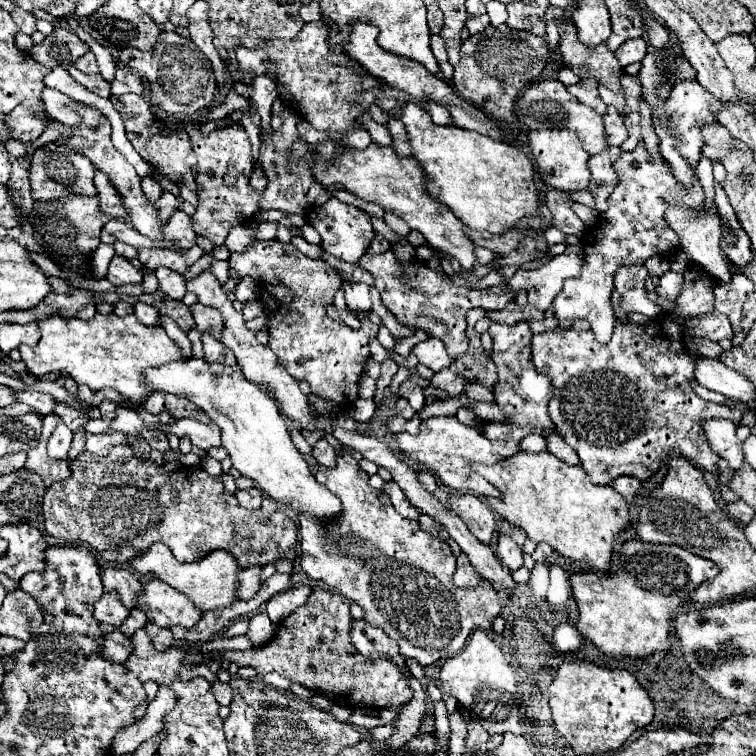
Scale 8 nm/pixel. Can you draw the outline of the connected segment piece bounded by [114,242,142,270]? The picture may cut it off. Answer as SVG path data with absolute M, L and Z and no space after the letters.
M116 242L116 244L114 244L114 248L116 248L116 254L120 254L120 256L128 258L128 260L138 268L138 270L142 268L142 264L140 264L140 260L138 260L138 250L136 250L136 248L132 248L132 246L124 244L124 242Z

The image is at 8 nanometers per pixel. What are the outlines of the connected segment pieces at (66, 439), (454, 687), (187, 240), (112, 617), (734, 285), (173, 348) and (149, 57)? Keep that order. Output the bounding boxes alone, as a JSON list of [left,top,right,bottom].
[[48,422,72,460],[440,630,520,735],[164,210,196,250],[94,592,128,628],[714,274,752,346],[18,314,184,402],[118,30,218,118]]

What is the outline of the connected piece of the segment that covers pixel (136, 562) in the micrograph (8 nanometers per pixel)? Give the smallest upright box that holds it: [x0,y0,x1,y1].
[130,542,240,612]

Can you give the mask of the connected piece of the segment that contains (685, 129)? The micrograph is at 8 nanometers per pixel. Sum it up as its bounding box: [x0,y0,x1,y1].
[664,80,724,170]

